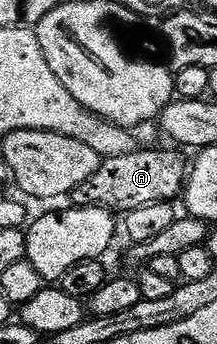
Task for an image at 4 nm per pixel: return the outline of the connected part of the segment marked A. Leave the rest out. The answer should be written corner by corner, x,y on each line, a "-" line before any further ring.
138,147
128,155
105,158
96,175
92,175
88,183
73,190
70,196
71,204
75,208
86,204
99,205
101,209
109,209
125,215
136,207
144,207
148,203
173,202
186,184
188,161
185,161
180,154
173,153
178,151
170,149

